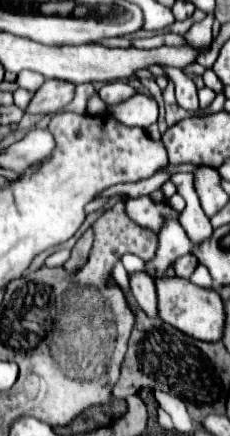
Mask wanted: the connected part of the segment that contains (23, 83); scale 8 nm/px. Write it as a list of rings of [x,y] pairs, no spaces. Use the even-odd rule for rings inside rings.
[[[23,70],[17,76],[17,86],[29,92],[37,92],[43,86],[43,82],[45,82],[45,76],[39,72],[31,72],[31,70]]]

